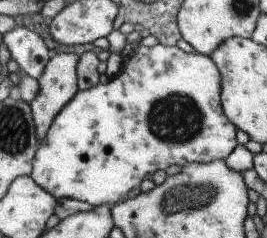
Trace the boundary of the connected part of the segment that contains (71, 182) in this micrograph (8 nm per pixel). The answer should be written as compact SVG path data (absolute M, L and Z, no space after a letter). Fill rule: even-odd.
M158 43L153 47L139 45L133 55L128 56L123 62L123 68L118 76L114 76L107 83L94 85L92 89L79 90L78 93L60 110L46 137L40 142L36 150L32 165L32 179L44 191L53 195L58 201L62 199L78 199L90 205L111 205L124 200L131 189L140 187L147 175L154 175L156 171L164 170L170 165L186 167L191 163L212 163L217 159L225 160L238 146L237 127L226 117L222 109L220 95L222 95L222 79L216 63L210 56L196 53L187 53L178 46L166 46Z

